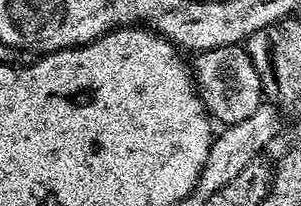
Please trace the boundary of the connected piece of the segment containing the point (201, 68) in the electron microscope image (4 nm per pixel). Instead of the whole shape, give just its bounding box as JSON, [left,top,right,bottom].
[191,45,263,125]

